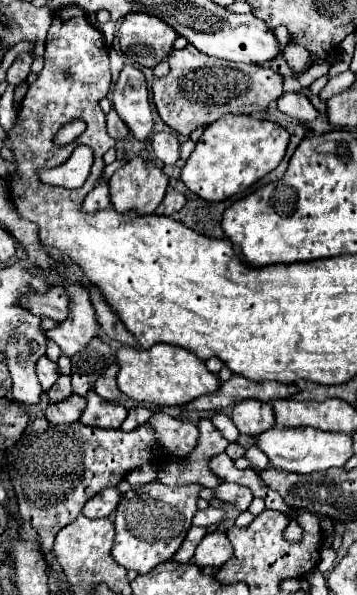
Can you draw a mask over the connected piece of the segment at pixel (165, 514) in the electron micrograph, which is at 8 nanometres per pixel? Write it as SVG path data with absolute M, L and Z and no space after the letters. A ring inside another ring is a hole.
M159 481L139 485L123 493L121 503L115 511L115 545L113 545L113 559L125 567L133 569L139 575L149 573L163 561L173 559L175 551L183 543L191 519L197 511L197 493L201 491L199 485L189 487L167 487Z

